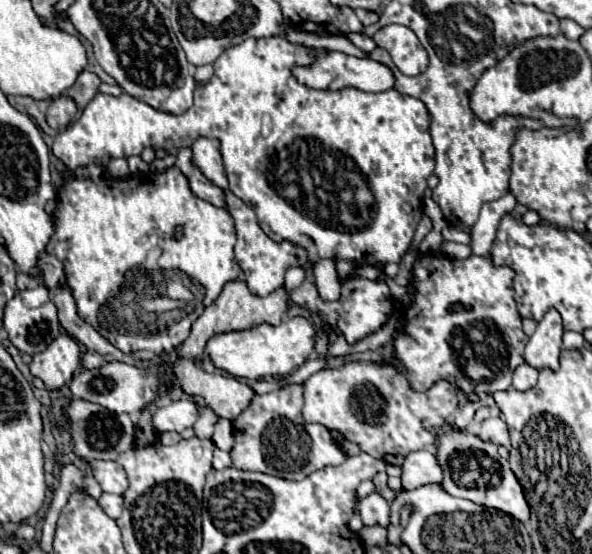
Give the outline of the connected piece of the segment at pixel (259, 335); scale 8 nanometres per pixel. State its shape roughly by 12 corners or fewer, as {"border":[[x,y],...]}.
{"border":[[305,317],[215,335],[207,357],[233,377],[285,377],[317,331]]}

